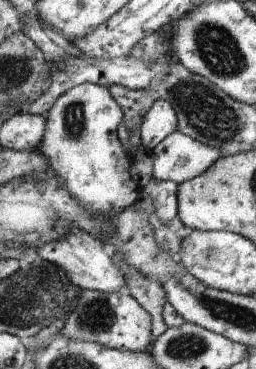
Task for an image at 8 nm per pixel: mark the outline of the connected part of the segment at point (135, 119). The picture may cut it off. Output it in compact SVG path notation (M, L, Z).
M120 84L112 85L109 90L120 107L123 107L127 130L141 129L145 115L152 109L157 95L149 90L138 90Z

